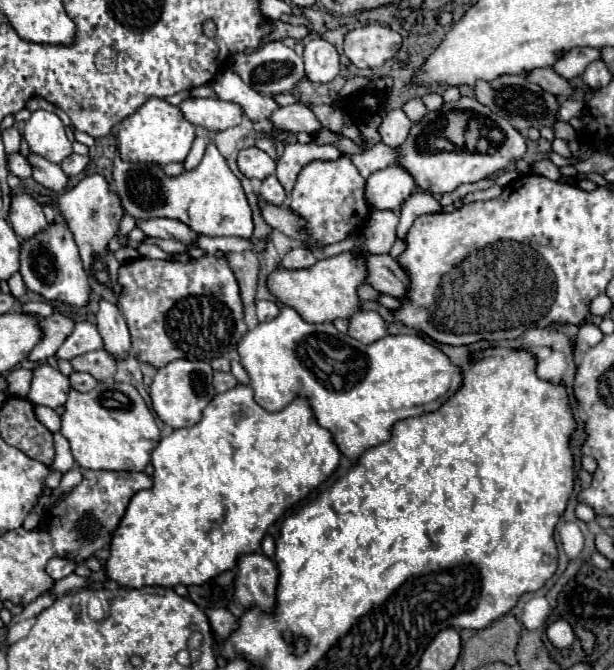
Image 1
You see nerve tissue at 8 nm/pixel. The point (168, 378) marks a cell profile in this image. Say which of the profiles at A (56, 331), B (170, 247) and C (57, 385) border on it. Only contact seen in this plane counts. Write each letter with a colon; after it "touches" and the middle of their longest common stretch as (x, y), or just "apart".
A: apart
B: apart
C: apart

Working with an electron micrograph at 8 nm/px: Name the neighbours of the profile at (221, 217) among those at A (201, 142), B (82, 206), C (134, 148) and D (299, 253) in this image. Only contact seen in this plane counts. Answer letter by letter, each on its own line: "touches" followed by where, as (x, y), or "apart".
A: touches (201, 158)
B: touches (117, 197)
C: touches (140, 161)
D: apart

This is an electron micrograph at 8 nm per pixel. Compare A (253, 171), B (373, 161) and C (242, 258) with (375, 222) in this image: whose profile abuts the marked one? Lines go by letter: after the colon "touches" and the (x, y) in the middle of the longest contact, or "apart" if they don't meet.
A: apart
B: apart
C: apart

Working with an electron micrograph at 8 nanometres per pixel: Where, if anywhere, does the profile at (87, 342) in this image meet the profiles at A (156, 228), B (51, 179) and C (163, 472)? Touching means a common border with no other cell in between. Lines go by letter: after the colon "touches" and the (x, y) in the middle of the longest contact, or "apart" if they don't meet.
A: apart
B: apart
C: apart

